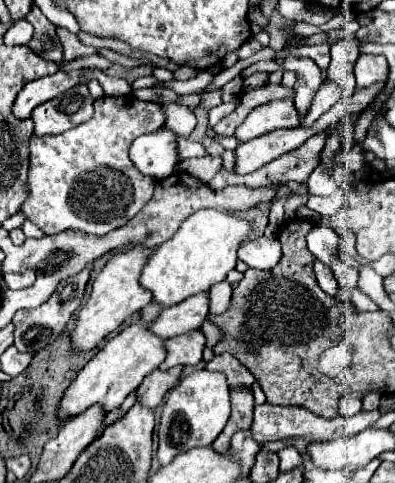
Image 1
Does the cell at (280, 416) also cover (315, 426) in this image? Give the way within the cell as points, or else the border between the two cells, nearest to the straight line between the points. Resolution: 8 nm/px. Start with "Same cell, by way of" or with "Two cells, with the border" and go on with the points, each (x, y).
Same cell, by way of (297, 431)

